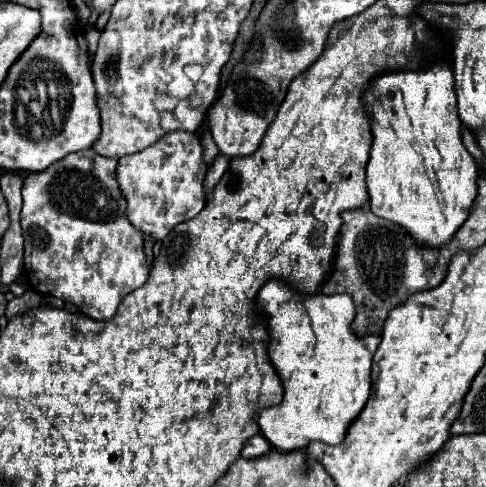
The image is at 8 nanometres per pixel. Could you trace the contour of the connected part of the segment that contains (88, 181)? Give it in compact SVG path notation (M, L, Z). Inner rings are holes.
M87 148L83 152L75 152L65 156L63 160L55 162L51 168L47 168L45 172L37 172L37 174L27 174L27 178L23 180L23 210L21 210L21 228L23 228L23 238L25 238L25 270L31 270L31 286L43 294L43 296L55 296L61 298L65 302L75 304L77 308L81 308L81 312L93 320L111 320L119 302L133 290L137 290L139 286L145 284L147 276L149 276L149 260L143 252L143 234L139 234L139 230L127 220L127 200L123 200L123 192L119 192L119 184L115 180L115 168L117 168L117 160L109 160L99 156L93 148Z

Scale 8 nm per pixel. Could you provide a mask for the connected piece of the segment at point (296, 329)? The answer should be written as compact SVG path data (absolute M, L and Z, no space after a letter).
M267 280L263 290L259 290L259 306L263 308L263 312L267 312L267 332L271 336L269 356L271 364L275 364L275 372L279 372L285 390L283 402L279 406L257 412L255 420L261 428L261 434L279 452L303 450L315 440L321 440L325 444L343 442L347 436L347 428L361 414L369 400L371 364L379 340L367 340L365 348L361 338L351 332L356 309L351 296L347 294L327 296L323 292L315 292L315 296L299 296L299 292L295 292L295 288L287 288L283 280Z

